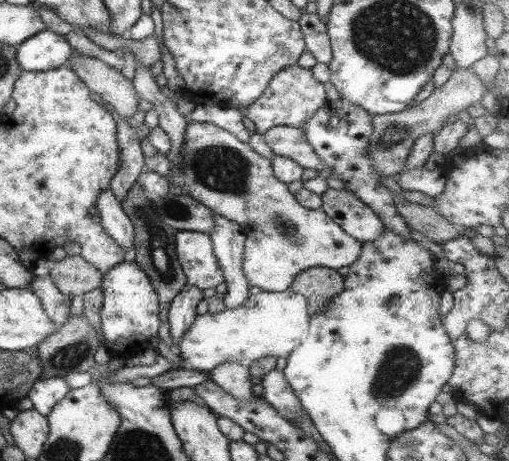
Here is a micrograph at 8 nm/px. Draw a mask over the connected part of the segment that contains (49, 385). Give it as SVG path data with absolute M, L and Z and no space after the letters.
M46 378L35 381L27 392L27 397L32 402L34 410L41 416L47 417L50 410L70 390L64 378Z

